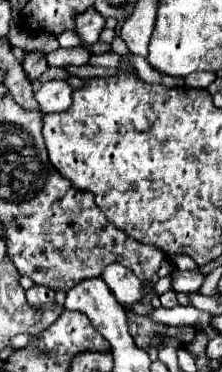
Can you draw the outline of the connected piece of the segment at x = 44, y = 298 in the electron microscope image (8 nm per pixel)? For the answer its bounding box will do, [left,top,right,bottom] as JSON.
[27,286,55,306]

